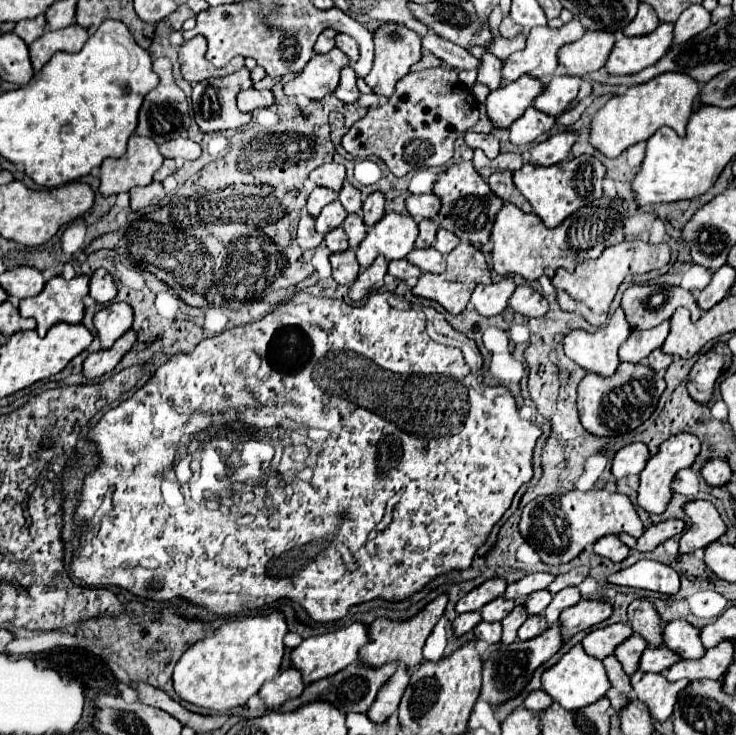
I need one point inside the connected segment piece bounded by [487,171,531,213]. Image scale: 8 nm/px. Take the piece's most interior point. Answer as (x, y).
(501, 184)

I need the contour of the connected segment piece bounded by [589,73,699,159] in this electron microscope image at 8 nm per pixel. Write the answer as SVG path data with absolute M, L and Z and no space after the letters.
M665 73L643 85L633 85L621 97L611 97L603 109L591 119L589 143L605 157L619 157L627 147L647 141L657 129L671 127L679 137L685 135L685 125L693 113L693 103L699 95L699 85L685 73Z

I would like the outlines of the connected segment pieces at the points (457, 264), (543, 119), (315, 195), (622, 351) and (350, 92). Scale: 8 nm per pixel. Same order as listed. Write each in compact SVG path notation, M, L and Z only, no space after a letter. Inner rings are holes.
M461 241L449 255L447 255L447 269L441 273L441 275L433 275L433 273L423 273L417 281L417 285L413 287L413 295L417 297L423 297L423 299L431 299L431 301L437 301L447 313L451 315L459 315L467 303L469 303L469 297L475 289L475 285L489 285L491 283L491 275L489 275L489 269L487 269L487 261L485 261L485 255L473 247L471 243L467 241Z
M529 107L509 129L509 141L515 145L533 143L537 137L547 133L555 125L555 117L547 117L537 109Z
M317 187L317 189L309 195L309 199L307 199L307 213L309 213L311 217L317 217L317 215L321 213L321 209L323 209L327 203L335 201L335 199L337 199L337 193L335 193L335 191L325 189L325 187Z
M669 321L657 325L655 329L647 331L633 331L627 341L619 347L619 359L629 363L641 363L647 359L647 355L655 349L659 349L669 333Z
M351 65L343 67L341 69L341 81L339 81L337 89L335 89L335 95L337 95L339 101L343 101L343 103L355 103L359 99L361 93L359 93L355 81L357 81L357 75L355 75L353 67Z

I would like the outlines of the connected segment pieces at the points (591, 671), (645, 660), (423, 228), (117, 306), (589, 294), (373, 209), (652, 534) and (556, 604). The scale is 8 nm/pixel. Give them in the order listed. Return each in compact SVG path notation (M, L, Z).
M575 645L567 655L563 655L563 659L555 667L545 671L541 677L541 683L543 683L541 689L545 693L549 693L553 697L553 701L557 701L561 707L565 707L569 711L575 711L575 709L581 709L581 707L587 707L591 703L599 701L601 697L605 697L607 689L611 687L603 663L595 661L595 657L587 655L583 645Z
M665 645L663 647L647 647L643 657L641 657L641 663L639 663L639 671L643 673L663 673L667 671L671 665L675 665L681 657L677 653L671 653L671 649L667 649Z
M423 219L419 223L419 237L415 241L415 247L431 247L433 241L435 241L435 233L437 233L437 227L431 219Z
M109 303L95 313L93 325L97 329L101 349L109 349L125 331L131 329L131 307L127 303Z
M623 241L623 243L617 243L613 247L607 247L595 261L587 261L587 263L577 265L577 269L573 273L559 269L557 275L553 277L553 285L557 291L565 291L573 301L587 307L581 311L581 315L591 325L599 327L605 323L607 313L609 313L609 303L613 301L617 287L623 283L623 279L627 275L661 269L663 265L667 265L667 261L669 261L669 247L665 243L649 245L643 241Z
M371 193L363 203L363 221L367 227L373 227L377 221L381 221L385 215L385 195L383 193Z
M669 519L669 521L661 521L649 529L645 529L645 533L639 539L633 539L625 533L625 535L621 535L621 541L635 551L653 551L657 545L665 543L667 539L671 539L683 531L685 531L685 521Z
M567 587L567 589L559 591L557 595L553 595L553 601L549 603L549 607L543 613L545 619L547 619L547 625L549 627L555 625L555 621L561 615L561 611L567 609L567 607L571 607L571 605L577 605L579 599L581 599L581 595L579 595L579 589L577 587Z

